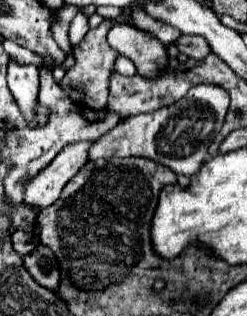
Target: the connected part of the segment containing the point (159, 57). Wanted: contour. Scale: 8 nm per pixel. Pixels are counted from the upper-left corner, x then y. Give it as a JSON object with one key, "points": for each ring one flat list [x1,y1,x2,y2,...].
{"points":[[113,21,107,41,113,49,117,49,121,55,129,57,137,73,155,73,159,65,167,67,167,51,161,41,157,41,149,33,141,33,135,25,127,25,127,21]]}

